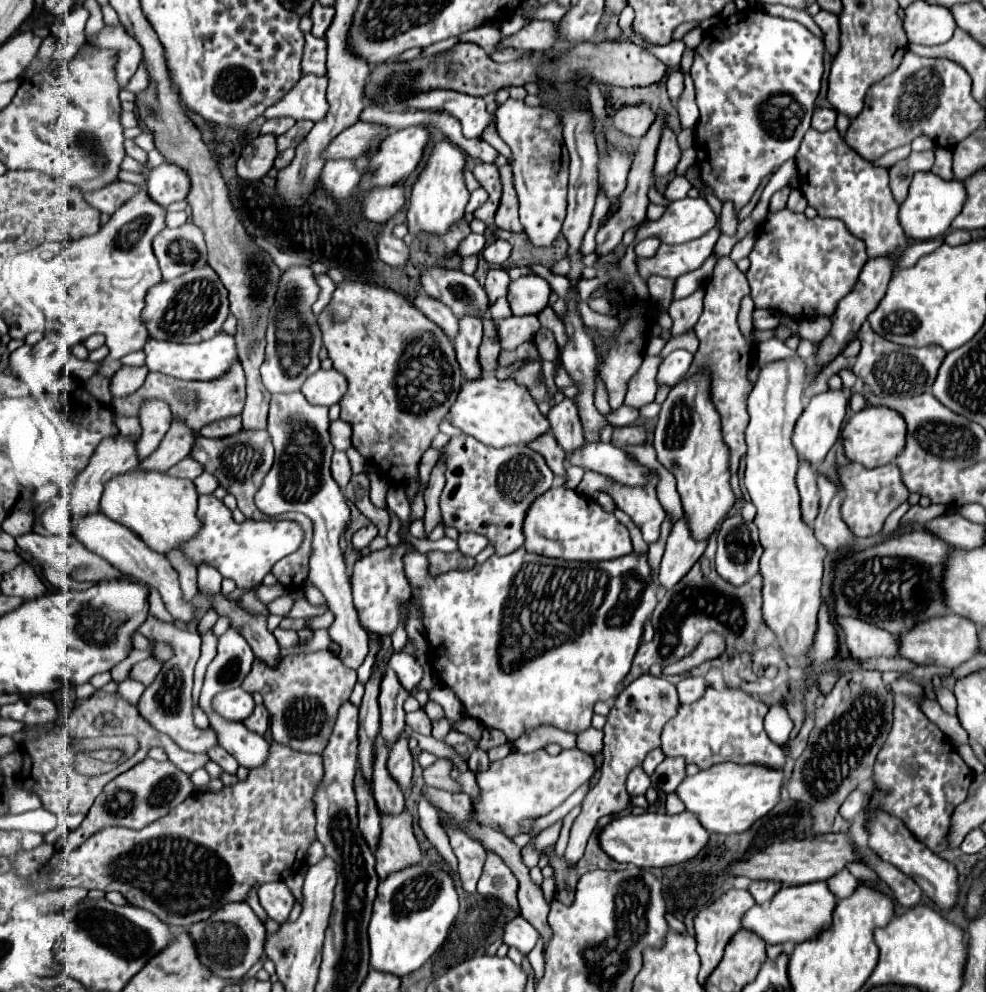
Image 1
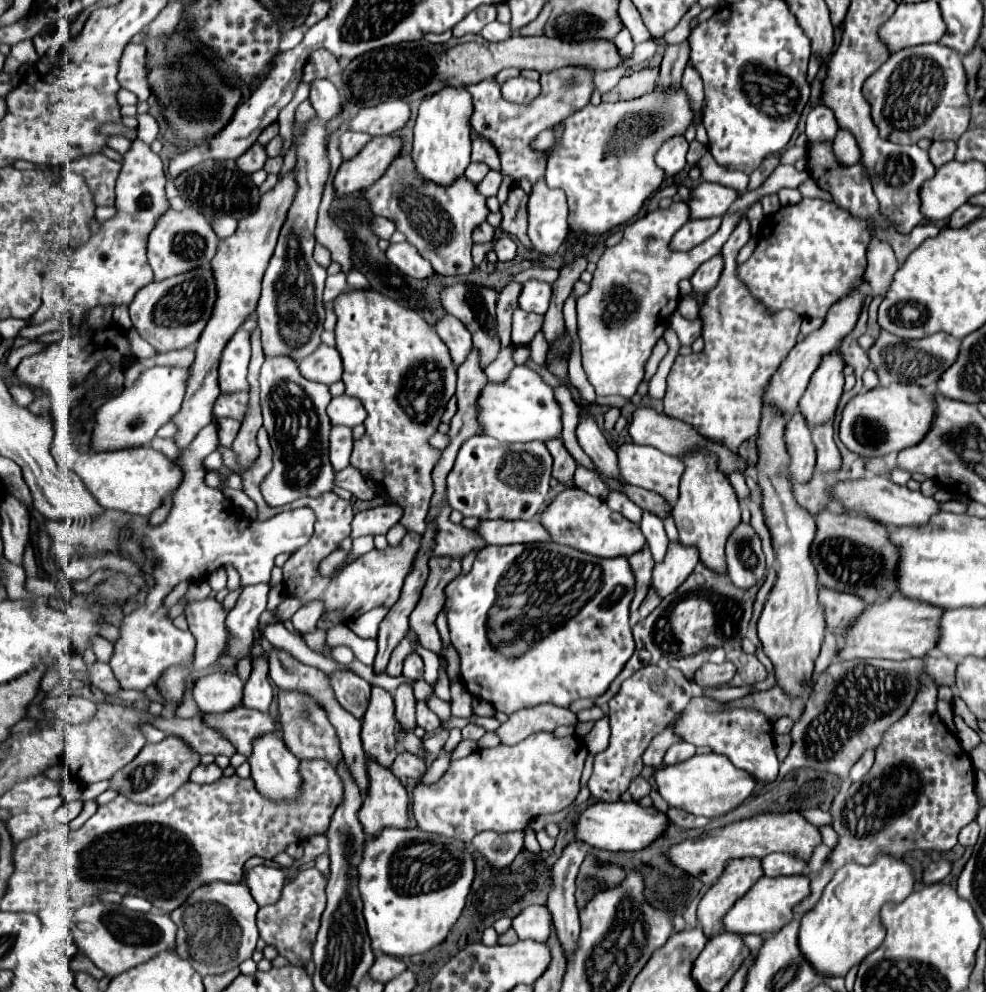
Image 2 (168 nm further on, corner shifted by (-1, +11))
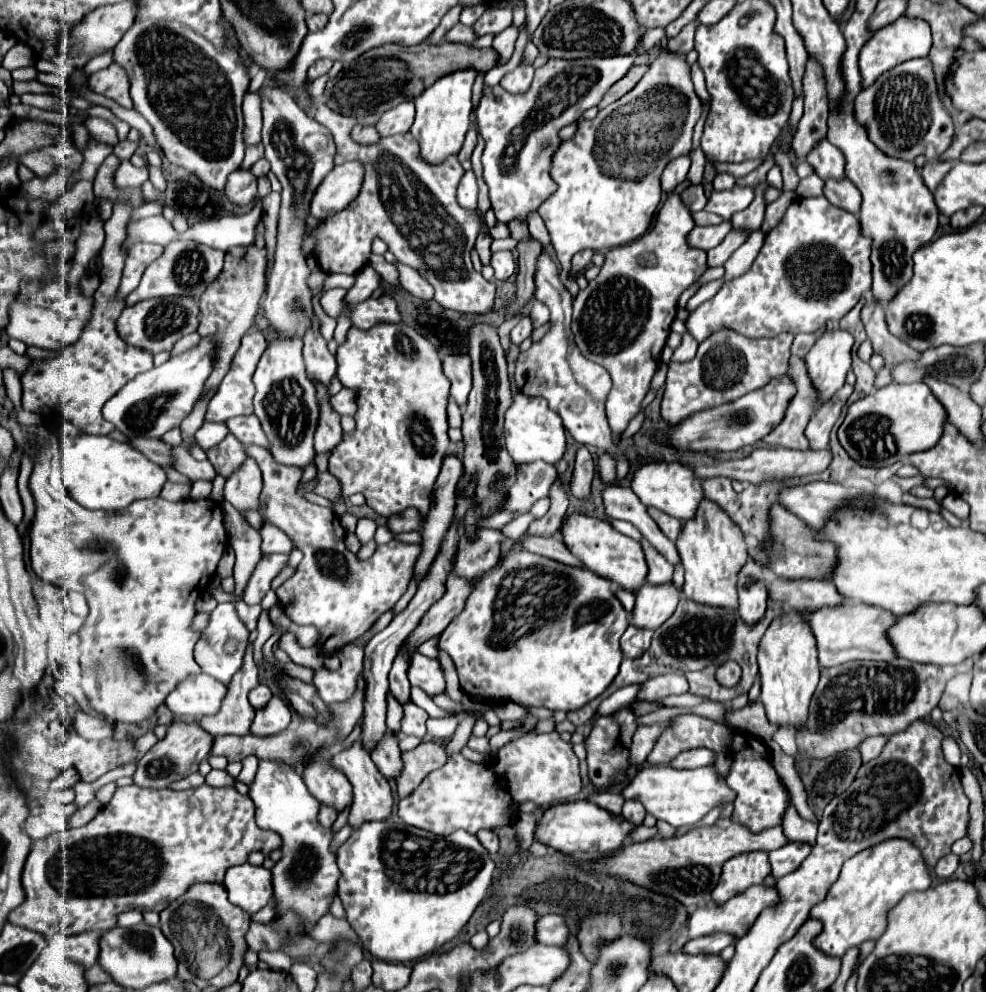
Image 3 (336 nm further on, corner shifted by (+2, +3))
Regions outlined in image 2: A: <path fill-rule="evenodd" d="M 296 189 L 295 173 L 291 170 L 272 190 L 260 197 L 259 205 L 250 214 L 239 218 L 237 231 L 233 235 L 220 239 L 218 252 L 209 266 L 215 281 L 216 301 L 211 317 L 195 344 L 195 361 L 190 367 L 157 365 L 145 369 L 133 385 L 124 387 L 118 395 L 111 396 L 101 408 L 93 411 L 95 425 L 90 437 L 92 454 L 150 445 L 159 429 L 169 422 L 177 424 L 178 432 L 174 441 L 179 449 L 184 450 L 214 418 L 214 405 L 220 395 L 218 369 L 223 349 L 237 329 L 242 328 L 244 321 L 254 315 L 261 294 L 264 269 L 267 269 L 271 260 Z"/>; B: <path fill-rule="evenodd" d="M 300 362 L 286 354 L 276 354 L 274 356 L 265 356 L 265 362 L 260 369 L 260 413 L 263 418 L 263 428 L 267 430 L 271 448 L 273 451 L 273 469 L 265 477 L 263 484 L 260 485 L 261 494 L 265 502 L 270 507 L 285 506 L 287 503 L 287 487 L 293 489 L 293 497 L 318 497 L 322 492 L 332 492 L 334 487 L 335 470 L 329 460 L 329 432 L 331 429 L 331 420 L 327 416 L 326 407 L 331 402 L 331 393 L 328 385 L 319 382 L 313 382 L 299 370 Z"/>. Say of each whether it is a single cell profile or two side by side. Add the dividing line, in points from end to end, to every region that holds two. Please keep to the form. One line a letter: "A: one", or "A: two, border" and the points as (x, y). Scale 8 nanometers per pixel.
A: two, border (190, 367), (180, 409), (172, 417), (172, 421)
B: one

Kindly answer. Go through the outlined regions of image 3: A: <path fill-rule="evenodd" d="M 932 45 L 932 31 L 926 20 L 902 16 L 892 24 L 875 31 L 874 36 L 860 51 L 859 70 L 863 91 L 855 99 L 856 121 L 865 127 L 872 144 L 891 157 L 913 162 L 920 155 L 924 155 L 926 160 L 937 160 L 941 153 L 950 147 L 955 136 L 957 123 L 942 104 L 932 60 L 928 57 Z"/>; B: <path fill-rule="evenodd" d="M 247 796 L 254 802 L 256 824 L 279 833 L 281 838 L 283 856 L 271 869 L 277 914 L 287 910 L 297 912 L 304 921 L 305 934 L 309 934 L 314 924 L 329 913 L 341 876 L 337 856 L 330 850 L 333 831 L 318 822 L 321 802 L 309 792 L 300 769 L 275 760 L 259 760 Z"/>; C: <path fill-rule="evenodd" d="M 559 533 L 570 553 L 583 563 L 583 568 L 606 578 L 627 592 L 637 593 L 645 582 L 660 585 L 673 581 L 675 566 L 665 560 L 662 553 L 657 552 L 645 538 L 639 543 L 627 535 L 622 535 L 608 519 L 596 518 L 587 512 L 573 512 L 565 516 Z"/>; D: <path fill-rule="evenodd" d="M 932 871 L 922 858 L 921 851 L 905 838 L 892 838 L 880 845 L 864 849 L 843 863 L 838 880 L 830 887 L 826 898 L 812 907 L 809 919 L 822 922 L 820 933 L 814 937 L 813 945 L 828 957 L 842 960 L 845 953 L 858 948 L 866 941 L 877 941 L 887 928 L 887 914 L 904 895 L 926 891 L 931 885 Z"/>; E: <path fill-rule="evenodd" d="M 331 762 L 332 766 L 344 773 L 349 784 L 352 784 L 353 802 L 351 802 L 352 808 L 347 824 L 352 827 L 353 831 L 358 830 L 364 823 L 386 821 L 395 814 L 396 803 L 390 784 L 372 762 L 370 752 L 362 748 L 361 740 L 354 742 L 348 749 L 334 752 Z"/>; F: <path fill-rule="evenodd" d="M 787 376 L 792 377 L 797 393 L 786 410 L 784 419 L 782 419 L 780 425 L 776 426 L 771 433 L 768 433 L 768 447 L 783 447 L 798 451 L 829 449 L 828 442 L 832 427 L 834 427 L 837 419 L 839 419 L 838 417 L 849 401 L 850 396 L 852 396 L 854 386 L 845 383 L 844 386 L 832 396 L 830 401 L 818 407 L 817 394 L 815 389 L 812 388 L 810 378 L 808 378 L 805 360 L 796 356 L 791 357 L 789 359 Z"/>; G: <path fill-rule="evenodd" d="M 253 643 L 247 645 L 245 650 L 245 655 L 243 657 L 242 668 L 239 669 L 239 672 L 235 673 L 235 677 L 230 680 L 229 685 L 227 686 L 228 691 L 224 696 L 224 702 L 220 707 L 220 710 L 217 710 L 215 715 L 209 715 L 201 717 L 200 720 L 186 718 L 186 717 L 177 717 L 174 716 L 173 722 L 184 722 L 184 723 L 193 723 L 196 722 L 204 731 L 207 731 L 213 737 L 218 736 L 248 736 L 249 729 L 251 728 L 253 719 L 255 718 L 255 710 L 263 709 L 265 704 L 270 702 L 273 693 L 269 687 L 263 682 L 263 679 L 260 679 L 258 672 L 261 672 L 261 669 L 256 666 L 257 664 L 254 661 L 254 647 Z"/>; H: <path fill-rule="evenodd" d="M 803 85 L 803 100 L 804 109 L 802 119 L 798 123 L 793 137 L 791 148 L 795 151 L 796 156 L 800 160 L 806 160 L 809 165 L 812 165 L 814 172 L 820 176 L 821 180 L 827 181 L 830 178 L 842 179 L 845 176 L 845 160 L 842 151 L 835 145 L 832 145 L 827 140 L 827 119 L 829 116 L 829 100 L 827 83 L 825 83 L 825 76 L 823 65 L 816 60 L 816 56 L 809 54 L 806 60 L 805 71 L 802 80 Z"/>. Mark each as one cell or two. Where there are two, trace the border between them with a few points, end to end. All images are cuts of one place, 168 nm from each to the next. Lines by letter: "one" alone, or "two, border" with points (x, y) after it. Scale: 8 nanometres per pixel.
A: two, border (927, 56), (911, 58), (900, 62), (884, 71), (871, 84), (863, 88)
B: one
C: two, border (641, 543), (640, 546), (647, 566), (645, 576), (647, 581)
D: one
E: one
F: two, border (818, 407), (811, 415), (804, 429), (804, 436), (810, 448)
G: two, border (262, 682), (247, 695), (247, 701), (255, 709)
H: two, border (826, 138), (824, 137), (804, 157), (805, 159)

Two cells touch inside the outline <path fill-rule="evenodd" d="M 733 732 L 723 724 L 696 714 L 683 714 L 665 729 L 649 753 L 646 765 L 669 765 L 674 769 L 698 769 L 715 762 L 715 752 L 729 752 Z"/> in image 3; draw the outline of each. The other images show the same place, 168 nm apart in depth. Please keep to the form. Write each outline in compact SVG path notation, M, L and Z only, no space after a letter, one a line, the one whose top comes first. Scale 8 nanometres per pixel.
M683 714L661 734L647 757L646 765L669 765L680 752L694 748L728 753L732 734L721 723L696 714Z
M706 748L688 749L680 752L670 763L674 769L698 769L715 762L715 752Z

